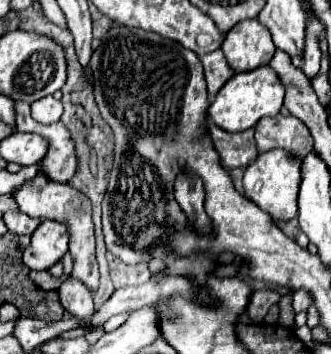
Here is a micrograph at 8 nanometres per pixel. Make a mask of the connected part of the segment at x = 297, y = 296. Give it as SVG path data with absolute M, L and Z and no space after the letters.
M296 290L294 292L294 302L292 302L294 312L302 312L302 310L306 310L312 304L314 302L310 302L310 294L306 294L306 290Z

